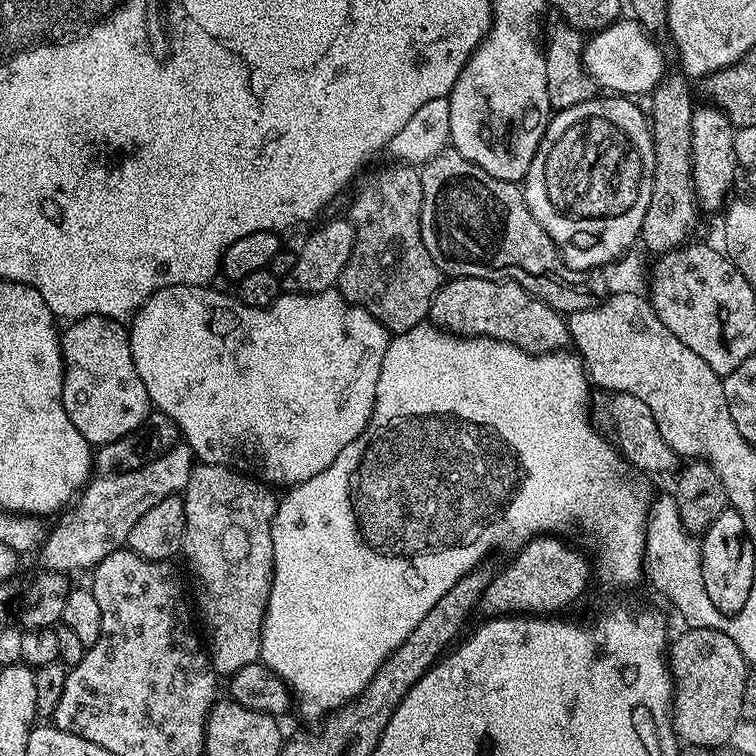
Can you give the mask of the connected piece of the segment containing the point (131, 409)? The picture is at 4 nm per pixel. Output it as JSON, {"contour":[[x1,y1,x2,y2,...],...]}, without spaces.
{"contour":[[84,316,80,320,71,321,63,329,60,338,60,350,64,358,64,385,60,401,64,403,70,422,86,438,89,445,109,444,143,424,150,411,150,401,146,394,146,386,142,386,142,378,138,378,138,370,132,357,132,337,129,329,119,320,111,320,105,316]]}

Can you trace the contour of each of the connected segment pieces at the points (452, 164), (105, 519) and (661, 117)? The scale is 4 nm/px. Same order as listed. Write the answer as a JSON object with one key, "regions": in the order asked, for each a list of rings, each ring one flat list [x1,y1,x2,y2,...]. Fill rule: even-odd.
{"regions":[[[451,146,430,158,427,164,419,169,419,173,422,182,422,214,420,215,422,242,426,250,430,250,430,258,440,267,445,277,469,276,483,280,503,280,509,284,522,286,535,297,540,292,540,282,546,270,556,272,558,276,562,274,562,278,566,278,568,274,568,280,580,278,581,269,565,264,550,234,546,234,546,230,538,226,534,214,530,214,519,183,494,178,494,174,486,174,482,166,467,160,462,153]],[[181,442,175,444,165,456,138,470,113,476,96,476,79,493,75,503,59,517,61,520,53,528,51,525,42,545,43,567,49,572,73,574,79,568,91,570,102,562,102,558,121,551,127,545,130,530,134,530,134,522,138,522,146,510,158,506,162,498,183,493,193,463,192,449]],[[665,78,651,93,652,149,654,150,654,178,652,193,639,239,655,254,673,251,689,239,688,231,696,224,698,201,692,186,692,92,684,78]]]}

